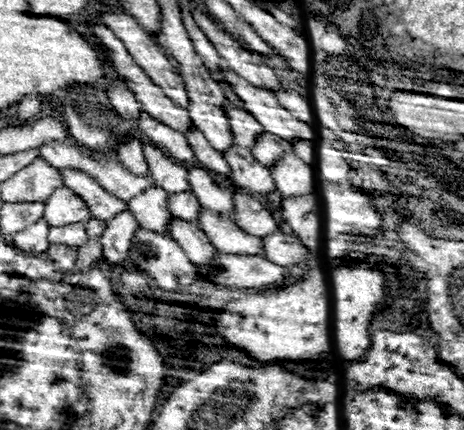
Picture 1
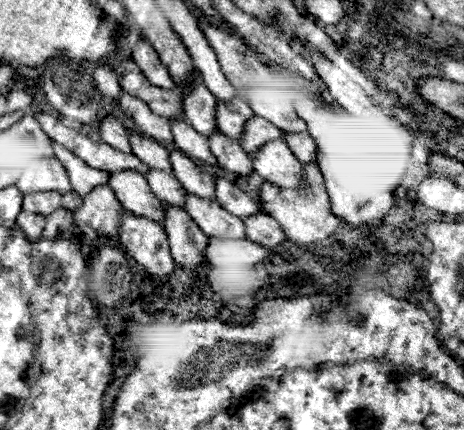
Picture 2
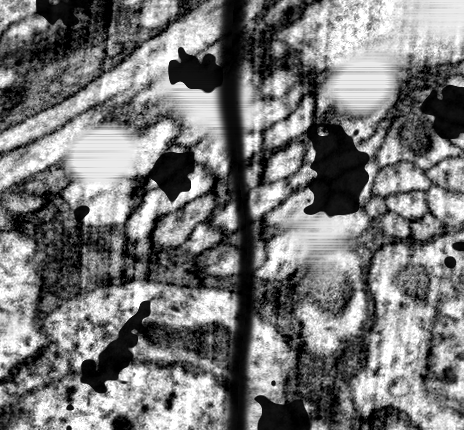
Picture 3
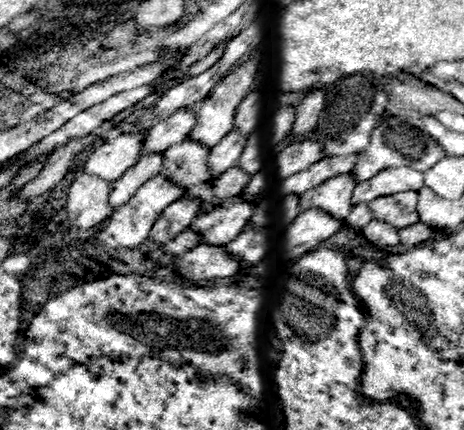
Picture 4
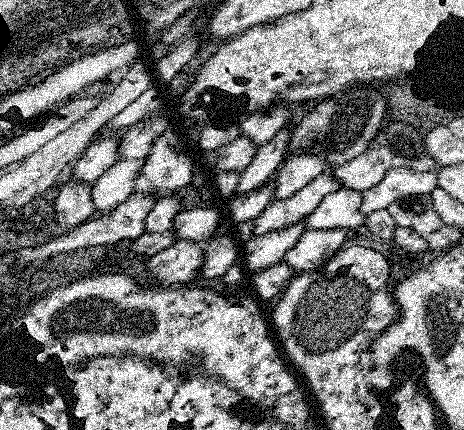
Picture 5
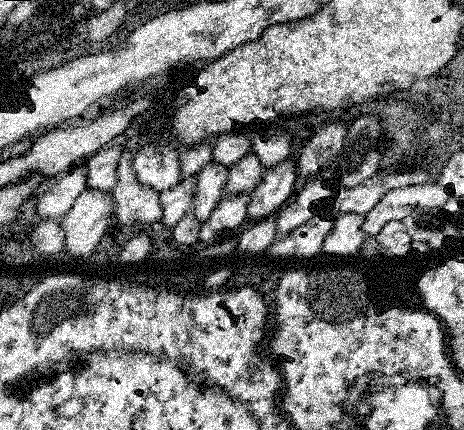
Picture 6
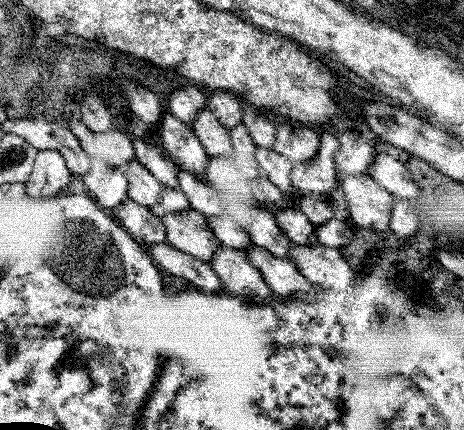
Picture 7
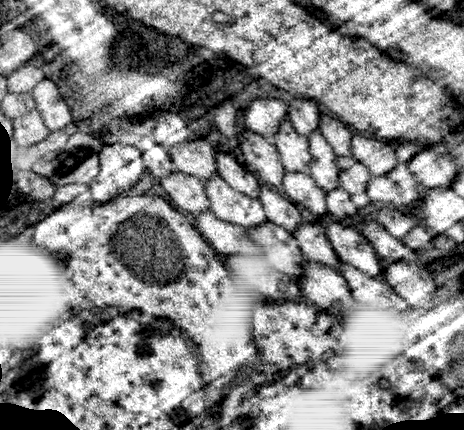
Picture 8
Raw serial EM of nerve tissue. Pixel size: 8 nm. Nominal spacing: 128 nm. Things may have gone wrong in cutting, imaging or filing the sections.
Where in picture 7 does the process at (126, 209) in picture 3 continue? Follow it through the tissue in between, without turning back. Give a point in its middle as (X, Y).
(404, 222)

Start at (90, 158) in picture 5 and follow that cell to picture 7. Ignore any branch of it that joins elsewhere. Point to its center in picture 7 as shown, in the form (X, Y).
(391, 176)

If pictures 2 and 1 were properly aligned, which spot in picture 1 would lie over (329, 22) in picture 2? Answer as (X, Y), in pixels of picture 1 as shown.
(322, 49)

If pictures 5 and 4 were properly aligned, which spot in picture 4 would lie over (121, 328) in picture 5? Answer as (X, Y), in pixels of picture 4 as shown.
(129, 332)

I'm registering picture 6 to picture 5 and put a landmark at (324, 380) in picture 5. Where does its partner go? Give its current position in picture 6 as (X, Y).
(342, 351)

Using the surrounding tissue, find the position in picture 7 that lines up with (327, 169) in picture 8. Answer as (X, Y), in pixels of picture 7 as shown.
(259, 167)

